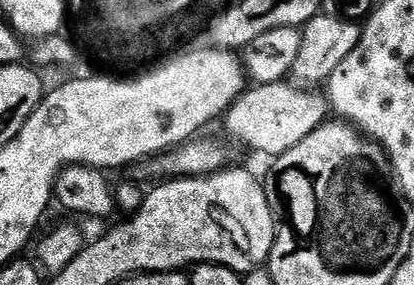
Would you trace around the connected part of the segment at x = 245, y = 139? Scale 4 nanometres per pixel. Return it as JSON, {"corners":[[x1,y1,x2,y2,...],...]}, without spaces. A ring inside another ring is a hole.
{"corners":[[276,81,270,85,246,88,225,114,223,124,239,144,257,153,270,153,270,158,276,159,282,153,291,151,295,143,303,143,311,131,325,124,330,113,329,98,324,92]]}

